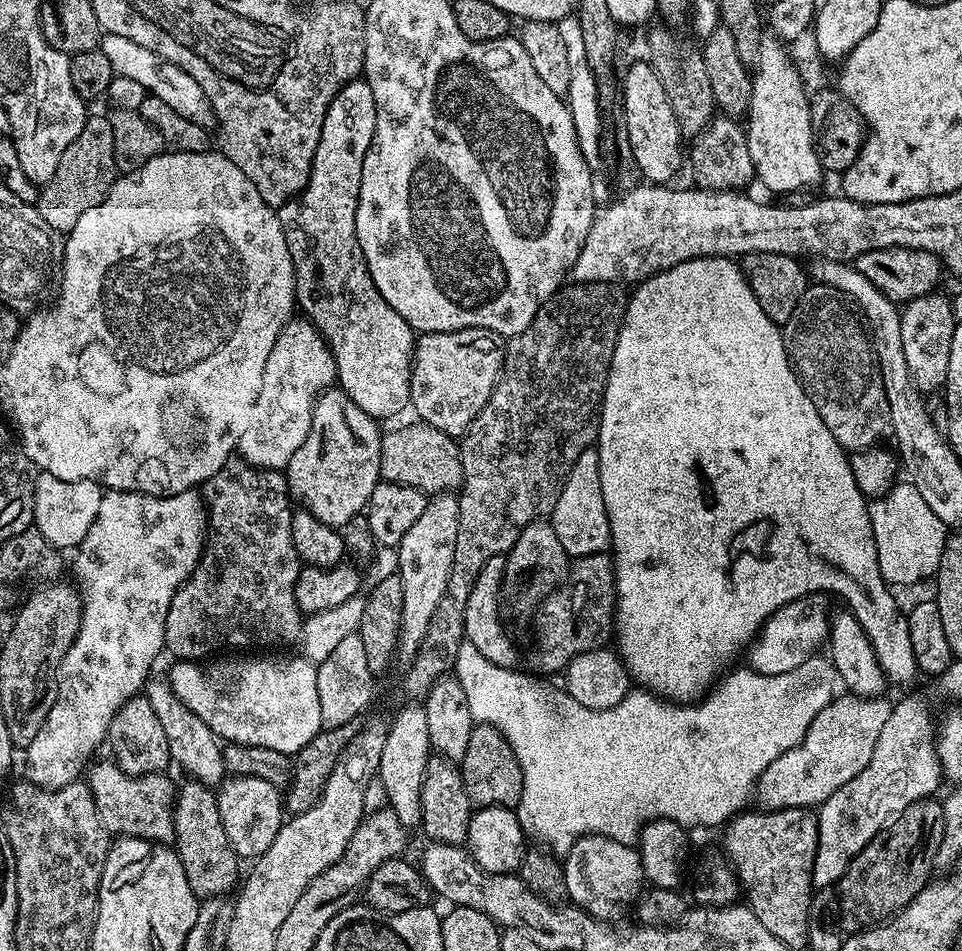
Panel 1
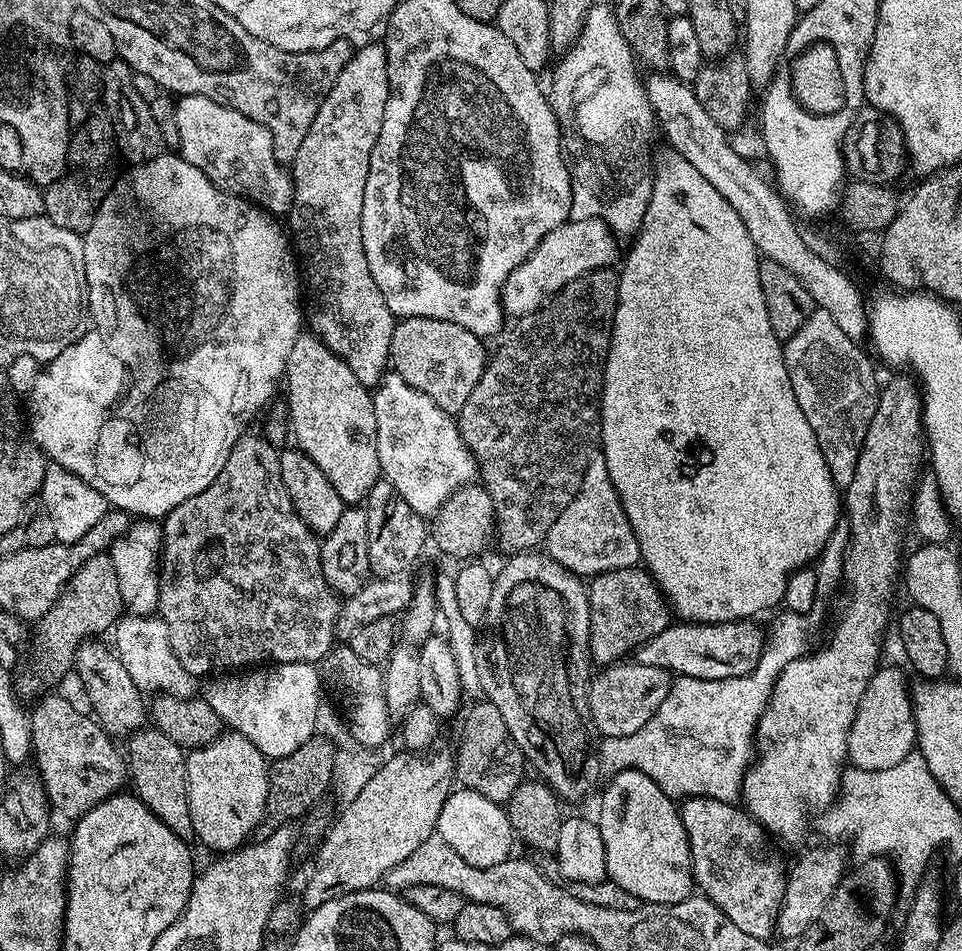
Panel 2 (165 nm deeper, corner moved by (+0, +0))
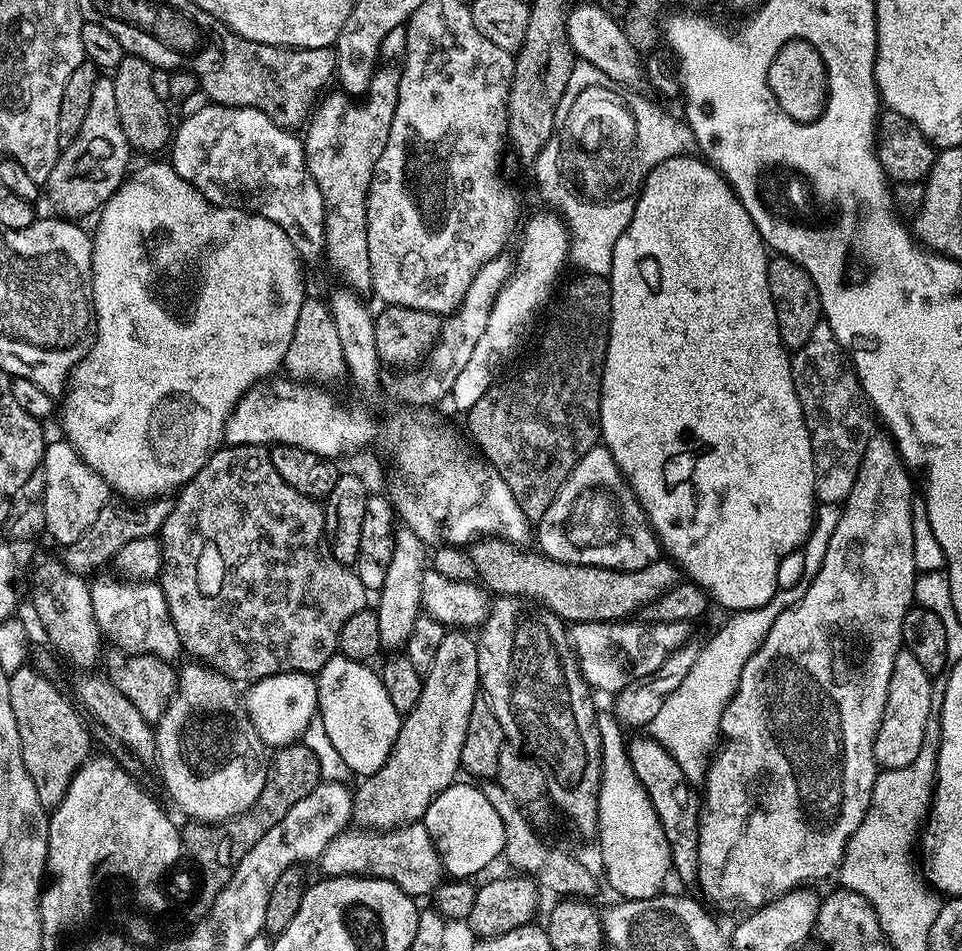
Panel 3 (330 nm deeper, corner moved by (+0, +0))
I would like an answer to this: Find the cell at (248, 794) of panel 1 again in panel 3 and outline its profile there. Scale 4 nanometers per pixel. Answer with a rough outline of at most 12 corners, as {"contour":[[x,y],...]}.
{"contour":[[179,669],[154,724],[158,780],[196,822],[262,794],[266,745],[241,689]]}

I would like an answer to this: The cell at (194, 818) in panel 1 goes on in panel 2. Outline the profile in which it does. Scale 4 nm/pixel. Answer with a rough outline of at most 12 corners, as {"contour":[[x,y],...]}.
{"contour":[[155,726],[127,737],[135,795],[192,836],[185,749]]}

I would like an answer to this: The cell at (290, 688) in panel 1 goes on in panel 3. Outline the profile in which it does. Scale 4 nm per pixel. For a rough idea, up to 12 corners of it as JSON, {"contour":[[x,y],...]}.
{"contour":[[283,672],[247,685],[268,746],[297,743],[317,715],[316,682]]}

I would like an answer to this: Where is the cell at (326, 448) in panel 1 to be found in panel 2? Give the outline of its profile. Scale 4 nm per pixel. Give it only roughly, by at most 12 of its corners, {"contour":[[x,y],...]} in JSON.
{"contour":[[317,336],[286,358],[290,432],[346,506],[381,479],[369,385]]}

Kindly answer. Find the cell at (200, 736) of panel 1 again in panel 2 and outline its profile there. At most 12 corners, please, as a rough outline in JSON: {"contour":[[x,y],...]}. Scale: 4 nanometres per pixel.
{"contour":[[121,615],[116,657],[145,693],[193,695],[155,615]]}

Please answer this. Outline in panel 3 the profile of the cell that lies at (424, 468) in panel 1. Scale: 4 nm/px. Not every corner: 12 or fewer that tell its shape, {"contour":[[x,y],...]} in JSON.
{"contour":[[500,542],[471,549],[500,598],[564,622],[624,622],[682,582],[671,558],[590,568]]}

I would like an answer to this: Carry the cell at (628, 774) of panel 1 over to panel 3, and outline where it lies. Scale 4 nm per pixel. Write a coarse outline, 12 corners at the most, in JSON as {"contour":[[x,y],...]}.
{"contour":[[803,587],[732,612],[662,702],[652,739],[703,785],[724,707]]}

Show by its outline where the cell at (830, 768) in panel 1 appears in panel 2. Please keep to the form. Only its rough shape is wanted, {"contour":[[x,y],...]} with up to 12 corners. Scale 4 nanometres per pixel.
{"contour":[[876,669],[850,726],[848,760],[898,766],[916,748],[910,680]]}

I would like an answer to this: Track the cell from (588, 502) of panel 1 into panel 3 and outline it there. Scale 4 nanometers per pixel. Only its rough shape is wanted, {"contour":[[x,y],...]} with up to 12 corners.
{"contour":[[610,450],[577,459],[534,532],[563,564],[634,572],[660,541]]}

